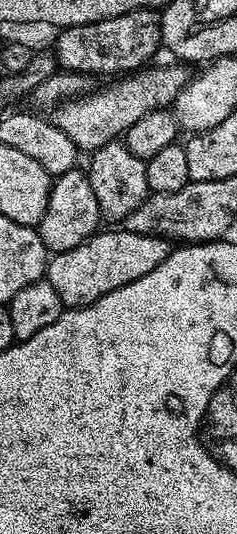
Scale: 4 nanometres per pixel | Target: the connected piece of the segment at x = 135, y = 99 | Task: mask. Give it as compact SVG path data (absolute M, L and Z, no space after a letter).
M156 63L154 66L144 66L134 74L124 75L108 83L111 85L101 89L100 92L92 91L90 94L77 96L73 100L63 101L58 108L54 109L54 124L64 134L69 134L69 138L73 138L76 146L87 154L105 146L105 142L120 139L127 133L129 126L133 126L133 122L141 122L145 114L170 109L175 103L177 94L181 94L181 90L191 81L192 73L187 72L186 63L171 63L175 64Z

